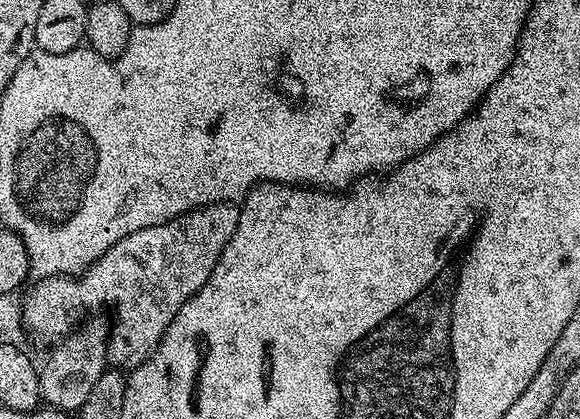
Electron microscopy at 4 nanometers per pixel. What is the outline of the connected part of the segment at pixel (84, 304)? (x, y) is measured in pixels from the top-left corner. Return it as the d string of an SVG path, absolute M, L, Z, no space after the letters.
M235 203L207 204L204 208L195 208L165 224L150 226L122 238L102 258L98 258L89 268L76 276L45 276L35 281L36 285L24 296L24 324L32 336L40 340L59 341L76 328L81 319L83 308L88 310L104 310L112 308L111 332L108 338L107 359L117 369L131 370L137 368L151 352L156 351L158 342L166 334L170 322L178 314L178 310L191 298L210 278L226 242L234 238L234 230L238 230L239 207Z

